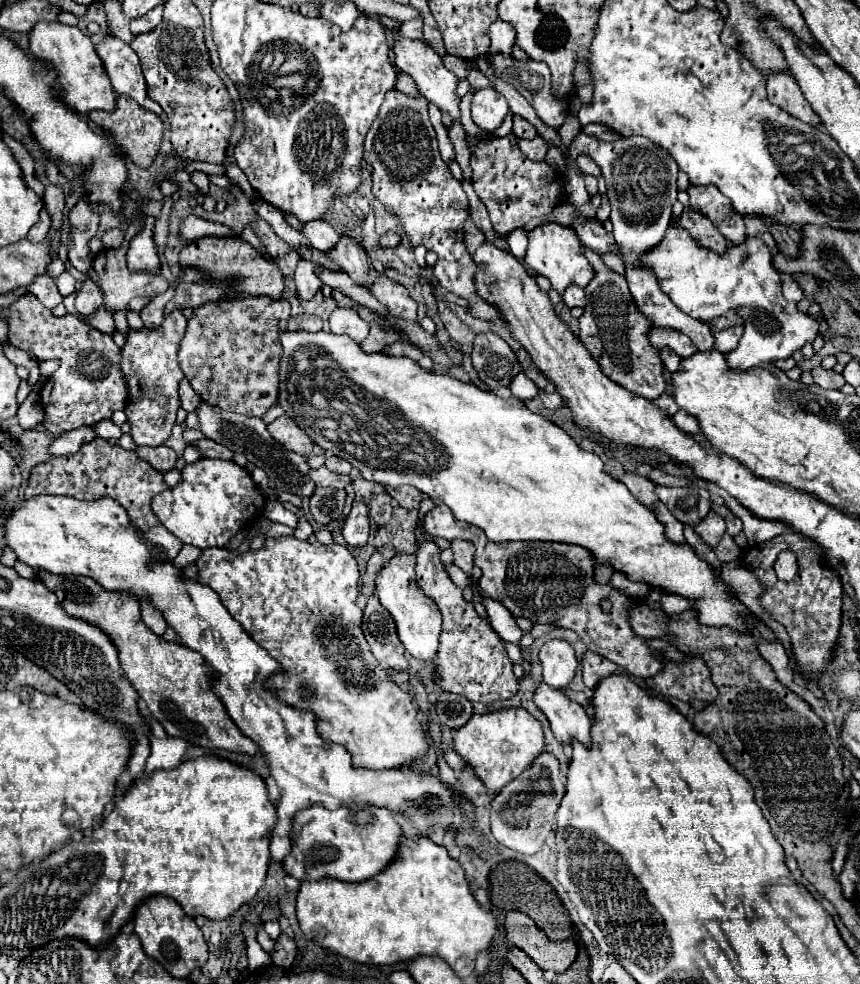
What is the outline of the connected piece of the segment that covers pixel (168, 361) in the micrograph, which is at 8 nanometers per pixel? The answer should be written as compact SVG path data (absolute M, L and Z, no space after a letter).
M172 310L164 318L162 326L156 330L130 328L126 344L120 350L120 372L124 382L128 384L128 404L124 406L124 412L132 426L130 436L134 438L136 446L156 448L164 444L172 434L176 412L180 408L178 386L180 380L184 378L176 358L180 340L184 338L184 328L186 328L186 318L182 316L180 310Z

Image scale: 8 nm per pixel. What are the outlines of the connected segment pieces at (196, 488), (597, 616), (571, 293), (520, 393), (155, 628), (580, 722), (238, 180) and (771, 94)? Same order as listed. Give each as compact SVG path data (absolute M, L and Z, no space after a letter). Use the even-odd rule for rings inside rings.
M202 458L186 464L182 470L182 482L178 488L168 488L154 498L152 510L158 520L172 532L182 544L196 546L200 550L212 546L226 546L230 538L250 524L264 508L266 500L252 482L246 468L214 458Z
M444 504L434 506L426 518L424 518L424 530L430 536L442 536L442 538L464 538L468 542L472 542L476 546L476 554L474 554L474 564L480 566L482 576L478 580L478 586L482 590L484 596L502 602L512 616L524 616L532 622L544 622L544 624L554 624L560 628L568 628L574 630L582 642L588 646L590 652L596 652L612 662L616 662L618 666L626 668L630 674L638 676L638 678L650 678L656 676L656 672L660 670L662 664L662 656L654 650L650 650L646 646L644 638L638 638L630 624L628 624L628 610L632 608L632 600L624 594L620 594L618 590L614 590L610 584L596 584L592 578L592 554L580 546L570 546L570 544L556 544L556 542L504 542L504 544L496 544L490 542L484 532L472 524L460 522L452 516L450 508ZM602 600L610 600L612 602L612 610L604 612L600 608Z
M568 286L566 290L564 290L564 304L568 306L568 308L574 308L574 306L584 306L586 304L586 300L584 300L584 290L580 288L580 286Z
M520 372L520 374L516 376L516 380L512 380L510 390L512 390L512 394L514 394L516 398L520 398L520 400L532 400L532 398L538 396L536 384L534 384L530 378L526 378L524 372Z
M146 600L140 602L140 608L142 608L142 620L144 620L144 624L146 624L156 636L162 636L164 630L166 630L166 620L164 620L164 616L160 614L160 610L156 610L154 604L152 604L152 602L146 602Z
M544 682L538 684L534 704L546 714L550 730L560 744L572 744L574 740L590 748L590 718L584 708L564 696L562 690L550 688Z
M228 165L226 167L226 175L241 188L242 192L248 196L250 202L254 202L254 189L248 182L246 175L237 165Z
M774 74L766 82L766 88L768 88L768 100L772 100L772 104L780 106L784 112L788 112L790 116L798 118L804 124L820 126L820 118L810 108L808 100L804 98L800 86L794 82L792 76L788 76L788 74Z

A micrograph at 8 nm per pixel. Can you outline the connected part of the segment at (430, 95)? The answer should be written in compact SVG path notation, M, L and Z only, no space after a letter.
M378 16L378 22L384 26L384 30L390 30L394 34L394 64L396 64L396 68L414 78L420 94L426 100L434 102L442 112L448 112L452 118L458 118L460 112L458 112L458 96L456 96L456 86L458 86L456 74L450 72L448 68L444 68L442 58L424 40L404 38L400 34L400 26L402 26L400 20L390 18L390 16Z

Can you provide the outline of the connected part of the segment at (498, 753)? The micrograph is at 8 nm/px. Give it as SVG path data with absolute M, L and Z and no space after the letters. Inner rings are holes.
M510 708L490 714L474 714L454 736L454 750L472 766L490 794L498 794L508 782L520 776L538 754L544 752L544 734L540 722L524 708Z

